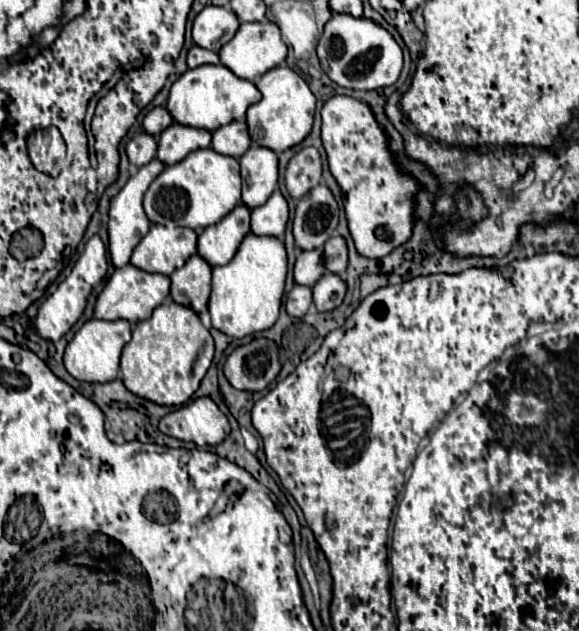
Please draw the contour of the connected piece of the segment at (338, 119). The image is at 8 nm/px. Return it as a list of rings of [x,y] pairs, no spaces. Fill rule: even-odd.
[[[332,96],[322,108],[322,144],[328,154],[330,172],[344,192],[344,212],[354,246],[364,258],[382,258],[410,238],[412,230],[412,196],[418,190],[418,182],[404,176],[388,152],[384,130],[378,126],[368,104],[350,96]]]

